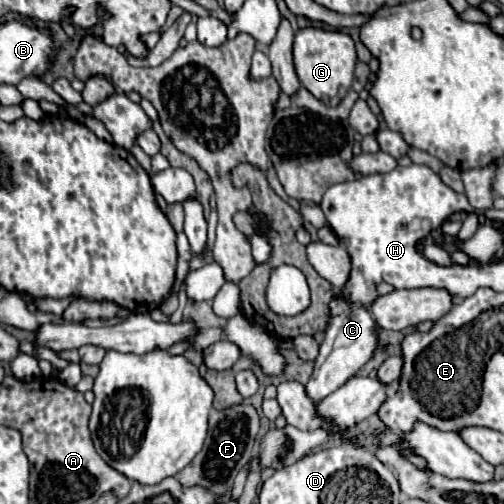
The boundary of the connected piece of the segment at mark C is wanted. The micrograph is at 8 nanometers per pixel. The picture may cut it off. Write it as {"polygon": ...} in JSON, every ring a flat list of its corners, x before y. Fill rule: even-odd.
{"polygon":[[333,294,331,314,333,316,331,316,329,328,325,330,325,340,321,342,321,350,319,350,319,356,315,360,315,372,305,386,307,396,315,404,319,404,325,396,335,392,339,386,343,386,373,356,373,350,375,350,375,344,377,344,375,322,365,308,351,306,343,298]]}

